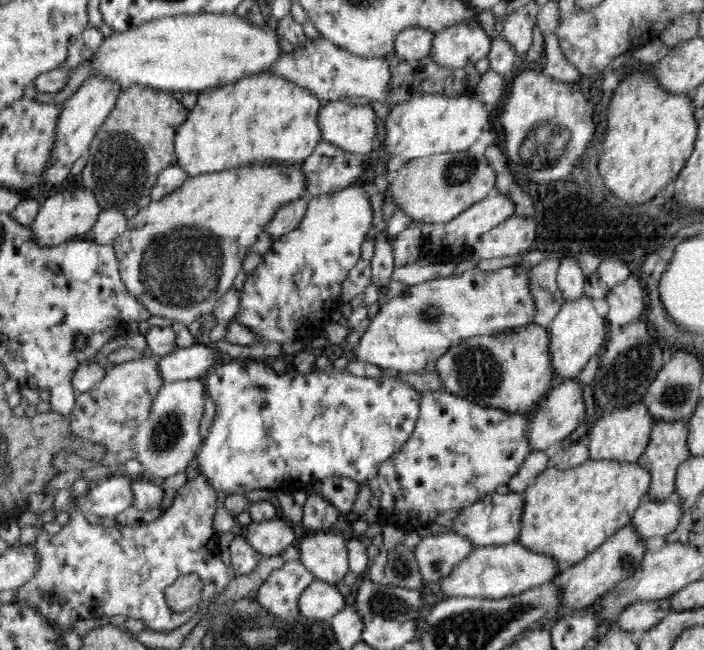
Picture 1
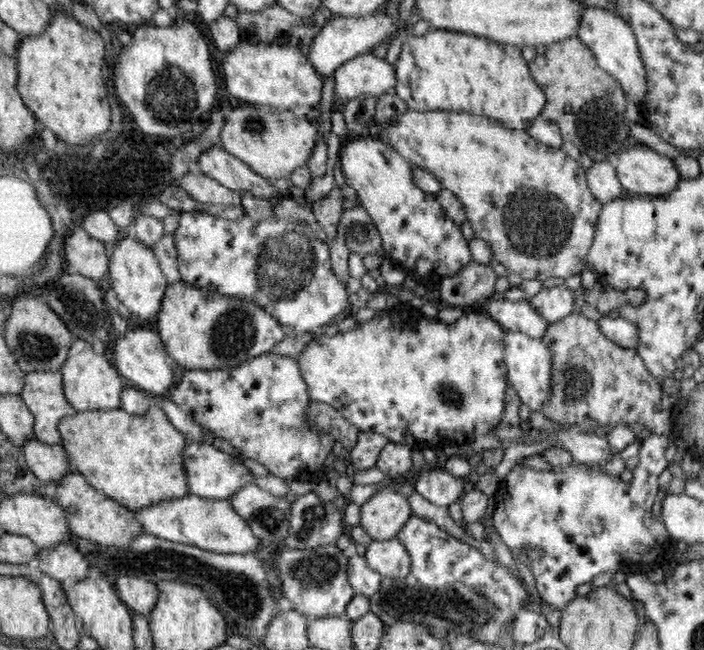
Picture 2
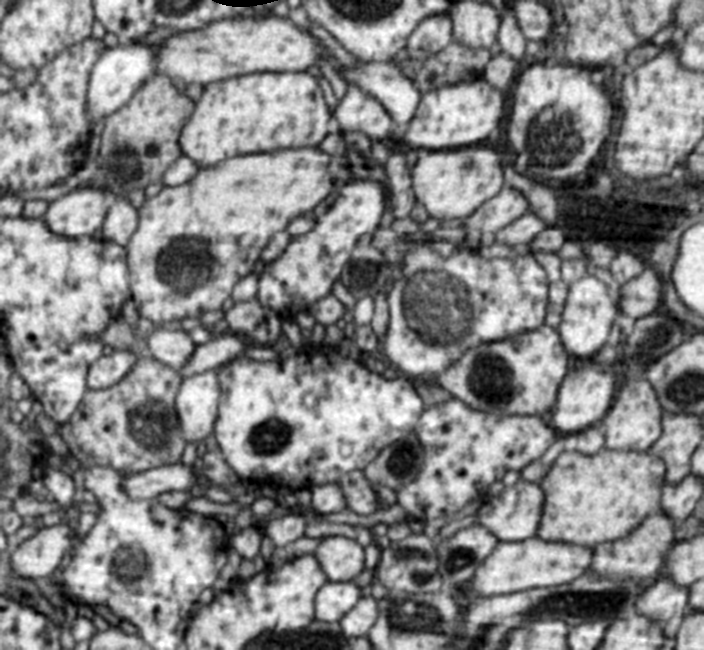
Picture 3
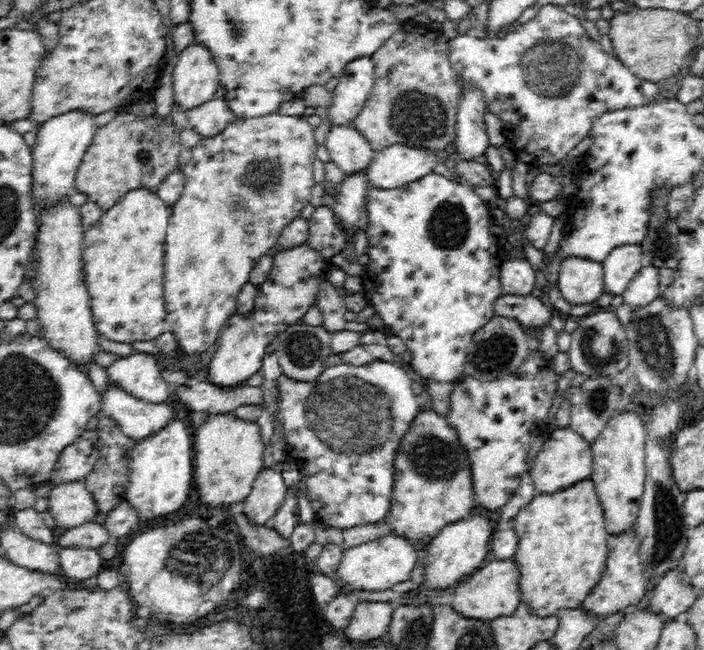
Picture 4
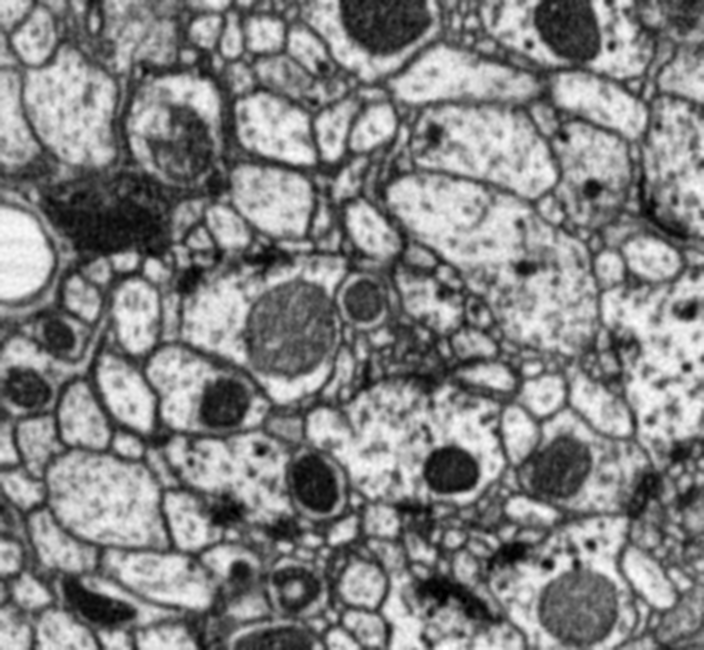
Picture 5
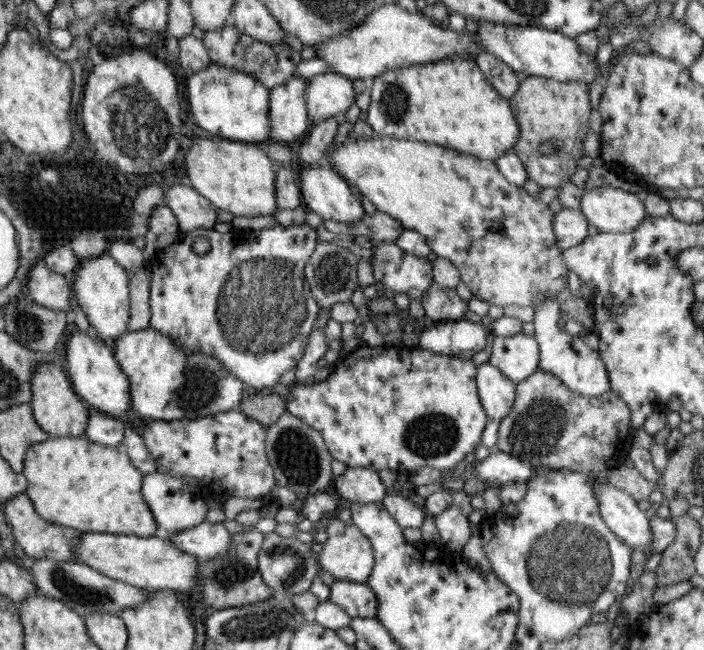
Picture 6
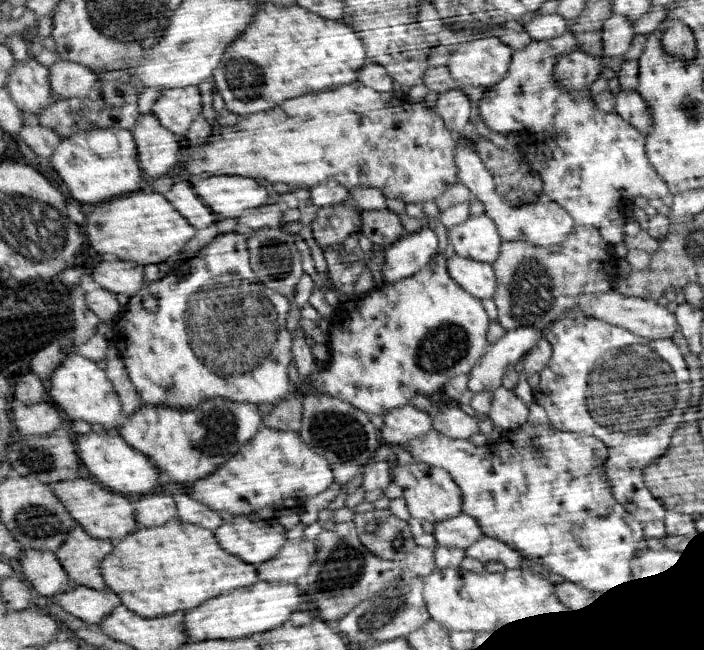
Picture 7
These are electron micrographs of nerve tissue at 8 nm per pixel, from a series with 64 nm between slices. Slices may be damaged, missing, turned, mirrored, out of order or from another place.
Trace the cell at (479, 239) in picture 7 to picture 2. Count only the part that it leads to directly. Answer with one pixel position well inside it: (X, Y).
(555, 304)

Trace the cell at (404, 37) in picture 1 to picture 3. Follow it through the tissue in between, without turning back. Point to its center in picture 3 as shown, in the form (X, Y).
(433, 33)

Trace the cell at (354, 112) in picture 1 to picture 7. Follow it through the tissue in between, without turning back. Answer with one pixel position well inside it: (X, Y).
(177, 107)

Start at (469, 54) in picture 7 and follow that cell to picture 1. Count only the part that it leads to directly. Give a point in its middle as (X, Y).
(59, 219)

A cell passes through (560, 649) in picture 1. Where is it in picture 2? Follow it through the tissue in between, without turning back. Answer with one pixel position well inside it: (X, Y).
(141, 594)

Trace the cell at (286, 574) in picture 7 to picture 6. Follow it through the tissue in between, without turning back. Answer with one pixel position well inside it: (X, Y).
(208, 540)

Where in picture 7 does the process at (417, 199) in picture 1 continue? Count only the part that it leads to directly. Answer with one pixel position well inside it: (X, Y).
(145, 228)

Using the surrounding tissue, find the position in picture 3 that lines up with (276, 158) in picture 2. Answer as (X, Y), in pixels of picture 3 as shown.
(444, 201)

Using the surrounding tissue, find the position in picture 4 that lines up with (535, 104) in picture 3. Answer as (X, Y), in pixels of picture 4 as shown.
(166, 544)

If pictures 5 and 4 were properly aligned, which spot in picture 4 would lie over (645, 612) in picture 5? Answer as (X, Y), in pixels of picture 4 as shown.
(540, 4)

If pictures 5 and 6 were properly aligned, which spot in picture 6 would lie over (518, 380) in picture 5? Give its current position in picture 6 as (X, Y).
(494, 342)

